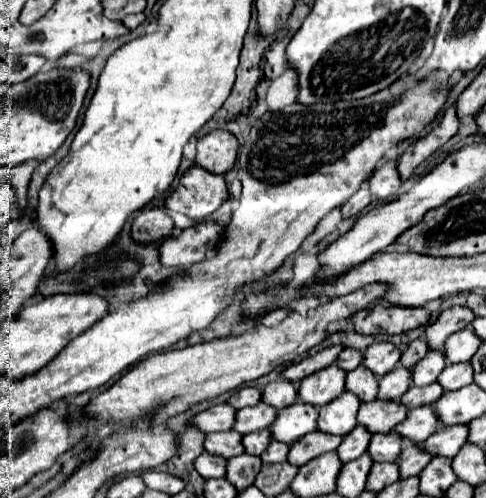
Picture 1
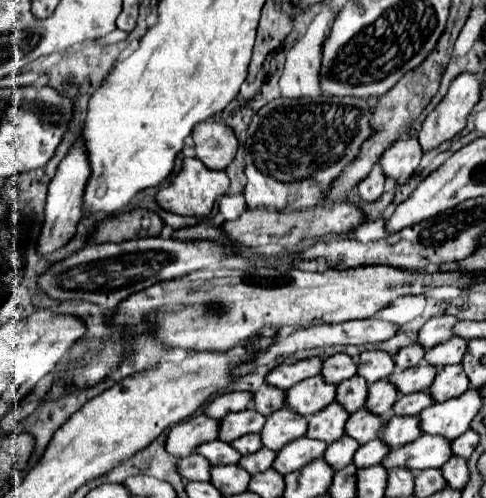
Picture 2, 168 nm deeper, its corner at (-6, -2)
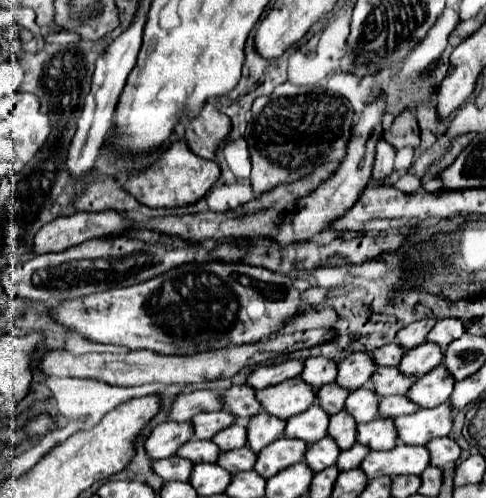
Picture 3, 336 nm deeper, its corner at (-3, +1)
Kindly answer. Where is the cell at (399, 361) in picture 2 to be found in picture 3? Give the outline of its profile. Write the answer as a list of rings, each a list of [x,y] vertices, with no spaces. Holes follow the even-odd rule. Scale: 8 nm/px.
[[[389,343],[389,345],[383,345],[379,349],[373,351],[373,357],[375,357],[375,363],[377,365],[399,365],[399,361],[403,359],[403,347],[397,345],[397,343]]]

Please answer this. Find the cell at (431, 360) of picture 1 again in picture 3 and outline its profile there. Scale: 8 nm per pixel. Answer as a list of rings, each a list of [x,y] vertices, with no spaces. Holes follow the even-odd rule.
[[[377,367],[373,373],[373,389],[379,395],[405,395],[417,377],[403,377],[397,367]]]

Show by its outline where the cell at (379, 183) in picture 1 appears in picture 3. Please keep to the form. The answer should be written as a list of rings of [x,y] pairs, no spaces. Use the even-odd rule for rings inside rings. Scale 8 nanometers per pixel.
[[[409,111],[401,113],[401,115],[393,121],[391,129],[387,129],[387,131],[383,133],[383,139],[385,139],[391,147],[395,147],[395,149],[403,149],[403,147],[413,147],[413,149],[417,149],[417,147],[419,147],[419,127],[417,127],[413,115],[411,115]]]

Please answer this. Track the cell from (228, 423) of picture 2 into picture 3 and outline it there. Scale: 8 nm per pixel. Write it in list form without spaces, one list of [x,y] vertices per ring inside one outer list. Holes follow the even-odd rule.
[[[221,409],[213,413],[199,413],[191,423],[195,427],[197,439],[211,439],[215,433],[219,433],[219,429],[231,427],[235,423],[235,417],[231,417],[231,413]]]

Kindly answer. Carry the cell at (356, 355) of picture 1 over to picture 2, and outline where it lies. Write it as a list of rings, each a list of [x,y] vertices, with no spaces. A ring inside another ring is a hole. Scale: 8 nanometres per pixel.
[[[334,354],[322,362],[320,376],[328,384],[340,384],[342,380],[348,380],[354,376],[356,362],[348,354]]]

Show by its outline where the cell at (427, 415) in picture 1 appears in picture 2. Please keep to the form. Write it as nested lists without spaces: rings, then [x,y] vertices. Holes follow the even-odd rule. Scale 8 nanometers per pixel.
[[[392,416],[384,424],[380,432],[380,440],[390,448],[400,448],[408,442],[414,442],[422,432],[418,432],[418,418],[416,416]]]

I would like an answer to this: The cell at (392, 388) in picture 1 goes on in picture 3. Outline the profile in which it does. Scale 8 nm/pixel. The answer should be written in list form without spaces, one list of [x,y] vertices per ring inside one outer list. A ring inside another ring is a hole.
[[[371,387],[355,389],[345,403],[345,409],[355,417],[357,423],[367,423],[379,417],[379,395]]]

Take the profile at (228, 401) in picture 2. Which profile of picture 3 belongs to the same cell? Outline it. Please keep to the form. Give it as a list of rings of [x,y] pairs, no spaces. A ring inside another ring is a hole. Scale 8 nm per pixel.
[[[209,389],[183,393],[175,399],[171,407],[171,419],[175,421],[191,421],[197,413],[203,411],[219,411],[223,409],[223,401],[219,401],[219,393],[213,393]]]

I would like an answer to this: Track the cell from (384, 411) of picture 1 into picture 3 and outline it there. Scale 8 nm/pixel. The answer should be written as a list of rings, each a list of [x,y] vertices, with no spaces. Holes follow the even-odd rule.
[[[339,411],[329,419],[329,435],[337,441],[341,449],[349,449],[355,443],[355,437],[357,437],[355,429],[357,429],[357,423],[347,411]]]

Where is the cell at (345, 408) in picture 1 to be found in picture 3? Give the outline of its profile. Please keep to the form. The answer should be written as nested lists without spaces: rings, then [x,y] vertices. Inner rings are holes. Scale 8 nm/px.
[[[313,403],[307,411],[287,419],[285,435],[303,439],[307,445],[313,445],[327,437],[327,417],[329,415],[323,413],[323,409],[319,409],[319,403]]]

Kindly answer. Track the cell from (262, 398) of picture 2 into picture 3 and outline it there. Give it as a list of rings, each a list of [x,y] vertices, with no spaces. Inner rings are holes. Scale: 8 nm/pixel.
[[[233,385],[227,391],[223,391],[223,403],[231,409],[231,413],[245,421],[255,417],[255,413],[261,411],[259,401],[255,401],[255,391],[249,385]]]

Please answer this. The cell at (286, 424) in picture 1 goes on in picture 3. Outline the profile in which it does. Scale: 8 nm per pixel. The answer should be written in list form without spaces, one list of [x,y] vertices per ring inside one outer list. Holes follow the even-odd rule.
[[[263,411],[257,413],[247,427],[249,447],[255,453],[259,453],[263,447],[267,447],[269,443],[283,437],[285,425],[287,425],[287,421],[279,421],[279,417],[271,417],[269,413],[263,413]]]

